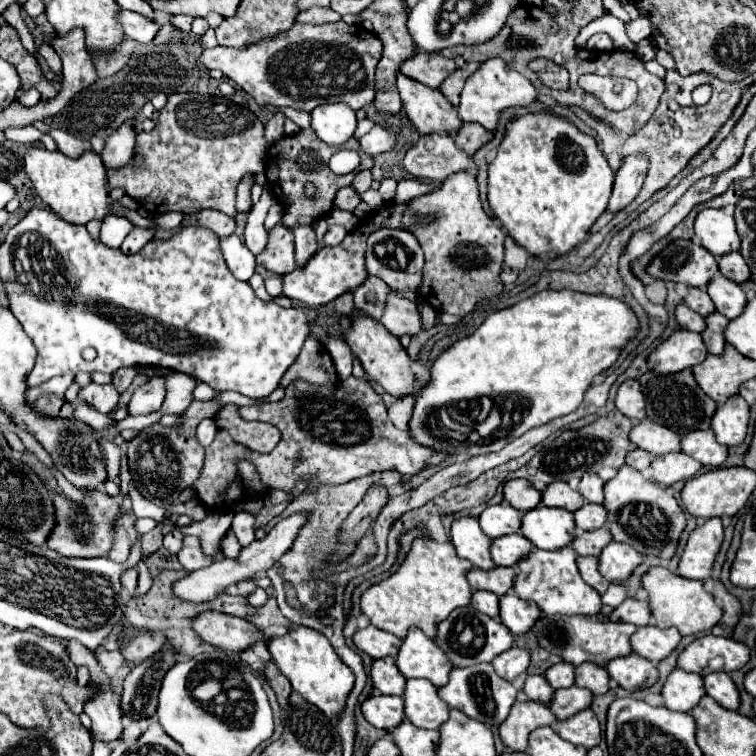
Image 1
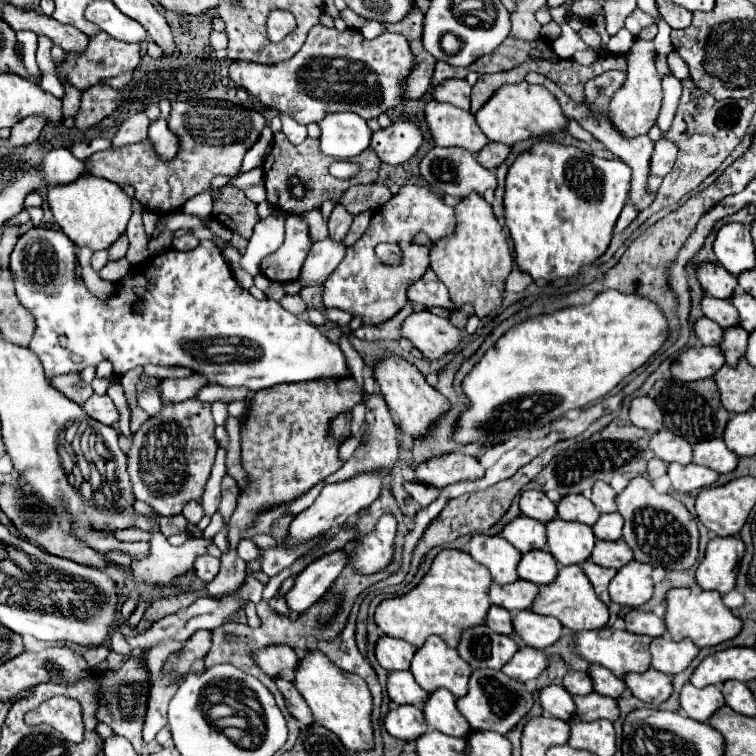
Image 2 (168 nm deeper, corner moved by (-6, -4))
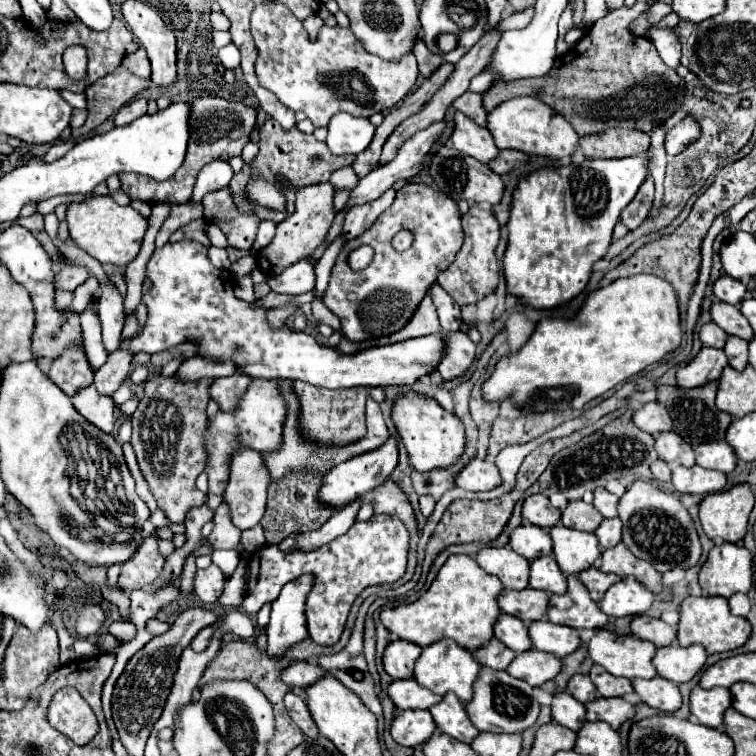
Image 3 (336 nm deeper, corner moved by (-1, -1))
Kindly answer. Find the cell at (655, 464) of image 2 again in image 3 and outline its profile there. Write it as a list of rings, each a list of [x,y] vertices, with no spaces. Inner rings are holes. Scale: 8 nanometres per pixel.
[[[656,459],[656,461],[650,465],[650,469],[652,469],[652,473],[654,473],[654,477],[656,477],[658,481],[670,481],[670,477],[672,477],[672,471],[670,471],[668,463],[664,463],[662,459]]]

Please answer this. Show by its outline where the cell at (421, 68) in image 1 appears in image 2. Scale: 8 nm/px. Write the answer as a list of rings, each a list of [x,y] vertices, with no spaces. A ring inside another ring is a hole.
[[[465,78],[457,80],[445,80],[441,84],[437,84],[437,88],[431,88],[429,90],[431,96],[439,102],[449,102],[457,108],[463,108],[463,110],[469,110],[469,94],[471,94],[471,86]]]

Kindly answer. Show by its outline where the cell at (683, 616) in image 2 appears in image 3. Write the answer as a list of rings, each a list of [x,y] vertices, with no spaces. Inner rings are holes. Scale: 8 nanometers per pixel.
[[[686,597],[680,607],[680,623],[678,623],[680,647],[702,643],[710,655],[724,653],[742,647],[750,635],[752,635],[750,623],[744,617],[732,615],[728,601],[724,597]]]

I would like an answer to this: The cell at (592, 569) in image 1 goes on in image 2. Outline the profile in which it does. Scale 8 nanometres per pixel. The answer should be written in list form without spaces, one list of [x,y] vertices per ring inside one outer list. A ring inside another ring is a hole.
[[[585,560],[585,564],[581,564],[581,568],[583,568],[583,572],[587,574],[589,582],[593,584],[595,594],[599,596],[599,600],[603,600],[605,604],[609,604],[607,584],[609,584],[609,580],[615,576],[615,570],[613,570],[613,568],[601,568],[601,566],[597,566],[597,564],[591,562],[591,560]]]

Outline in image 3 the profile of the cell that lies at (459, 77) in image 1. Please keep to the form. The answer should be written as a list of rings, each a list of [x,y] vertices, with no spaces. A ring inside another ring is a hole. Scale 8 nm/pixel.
[[[636,3],[634,7],[620,7],[598,19],[566,55],[556,59],[546,77],[494,85],[482,95],[484,109],[492,111],[512,97],[536,95],[556,109],[578,135],[596,135],[612,127],[640,129],[650,135],[654,127],[664,125],[680,109],[686,83],[678,77],[676,69],[664,65],[646,37],[632,35],[628,25],[638,15],[640,5]]]

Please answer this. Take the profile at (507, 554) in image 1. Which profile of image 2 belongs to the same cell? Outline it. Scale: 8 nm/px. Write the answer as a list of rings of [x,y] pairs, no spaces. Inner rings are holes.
[[[533,550],[521,556],[521,564],[517,566],[519,578],[535,582],[535,584],[551,584],[557,576],[557,562],[545,550]]]

